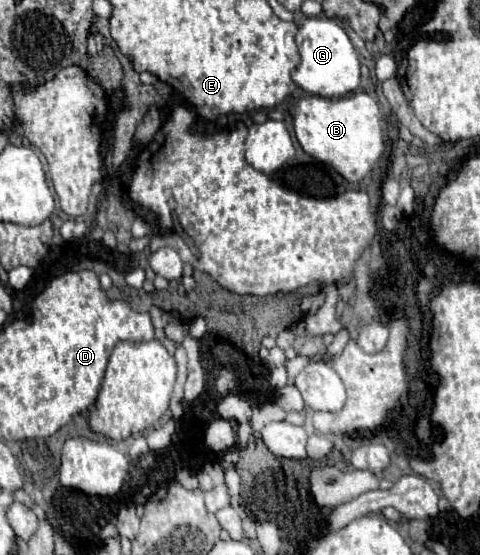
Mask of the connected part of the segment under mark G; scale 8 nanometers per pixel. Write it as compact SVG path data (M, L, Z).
M309 17L299 27L295 35L295 43L299 47L301 63L291 73L297 87L311 95L319 97L341 97L359 87L359 61L353 43L349 41L345 29L335 19L327 17Z

